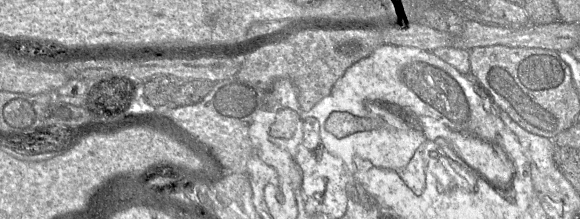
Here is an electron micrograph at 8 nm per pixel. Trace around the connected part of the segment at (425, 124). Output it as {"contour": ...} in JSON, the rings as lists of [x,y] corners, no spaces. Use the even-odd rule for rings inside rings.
{"contour":[[[419,117],[417,120],[416,118],[412,118],[411,123],[409,122],[409,126],[412,128],[420,128],[425,137],[429,140],[434,141],[438,137],[443,138],[452,145],[457,156],[459,156],[470,168],[486,179],[491,185],[502,190],[510,188],[514,176],[514,166],[507,158],[504,151],[498,146],[479,138],[463,136],[456,131],[450,130],[443,123],[438,122],[435,119]]]}

